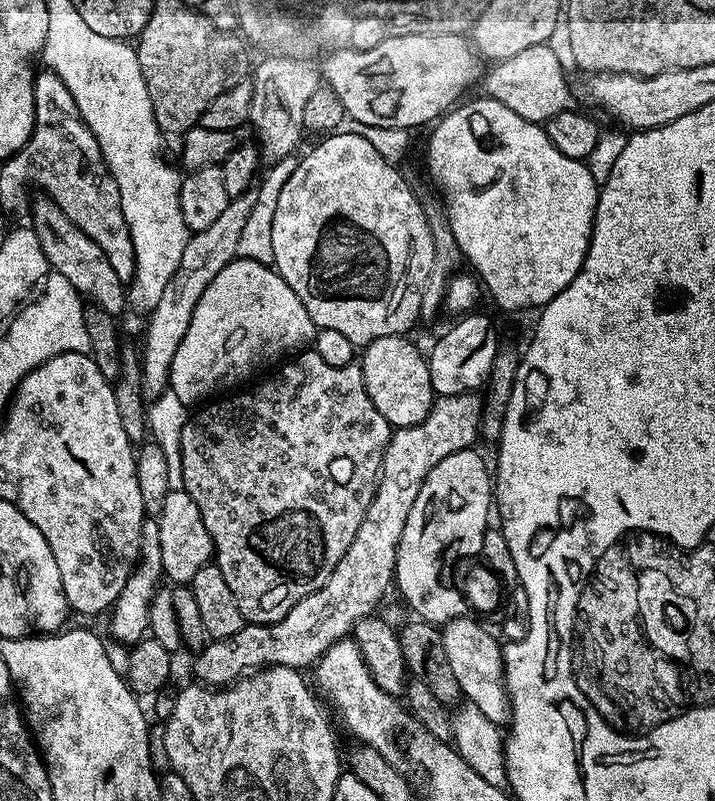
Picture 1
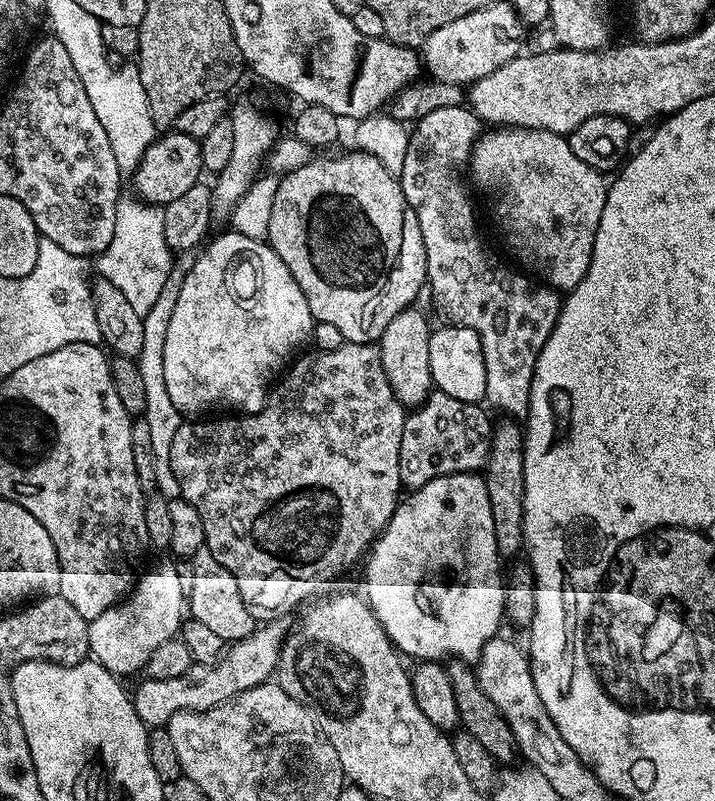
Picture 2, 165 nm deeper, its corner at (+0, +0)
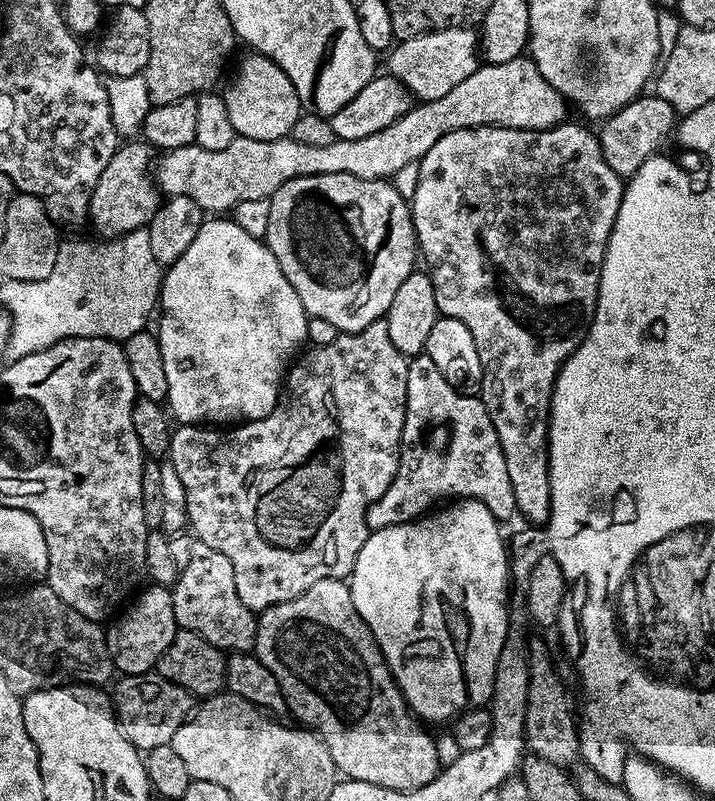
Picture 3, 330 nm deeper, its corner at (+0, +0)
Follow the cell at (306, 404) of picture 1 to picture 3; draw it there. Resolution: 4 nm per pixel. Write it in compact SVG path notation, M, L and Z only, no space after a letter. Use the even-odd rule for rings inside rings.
M387 319L376 320L370 326L366 326L366 330L337 335L334 342L321 348L313 347L308 351L305 351L288 369L280 390L280 400L274 406L274 410L270 414L266 414L266 418L250 420L229 427L227 430L217 430L212 426L185 424L173 431L168 451L174 470L178 472L178 477L185 486L183 510L186 513L186 524L191 535L199 543L214 546L214 550L218 550L222 554L226 554L226 558L230 558L230 566L234 566L234 586L238 586L238 598L242 598L242 602L246 602L248 609L257 614L270 606L286 602L290 598L298 598L298 594L310 590L310 586L314 586L314 582L344 580L351 577L352 567L358 558L358 550L362 550L370 531L366 522L368 508L374 502L378 502L378 498L382 498L382 494L386 494L400 461L404 407L408 401L406 374L408 373L409 357L403 356L398 350L398 346L394 346L394 342L390 342Z

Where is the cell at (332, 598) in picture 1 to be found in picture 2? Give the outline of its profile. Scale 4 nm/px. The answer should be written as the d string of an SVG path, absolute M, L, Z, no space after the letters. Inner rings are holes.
M284 618L263 621L246 638L231 641L214 666L194 662L190 670L182 674L182 678L141 679L136 692L131 693L132 705L134 710L138 710L138 718L142 718L142 722L147 724L149 729L163 728L174 714L205 712L254 686L269 683L280 661L280 648L290 631L288 622Z

